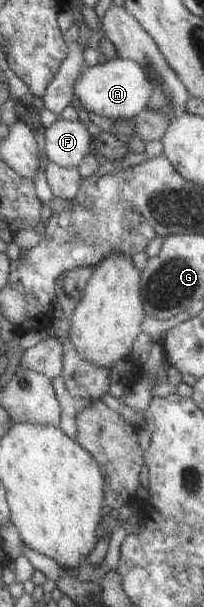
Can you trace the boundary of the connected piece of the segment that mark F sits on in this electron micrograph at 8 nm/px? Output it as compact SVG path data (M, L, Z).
M57 117L55 123L45 128L45 143L43 143L48 161L64 168L76 168L87 153L93 149L93 136L88 132L86 125L80 120L66 120Z

